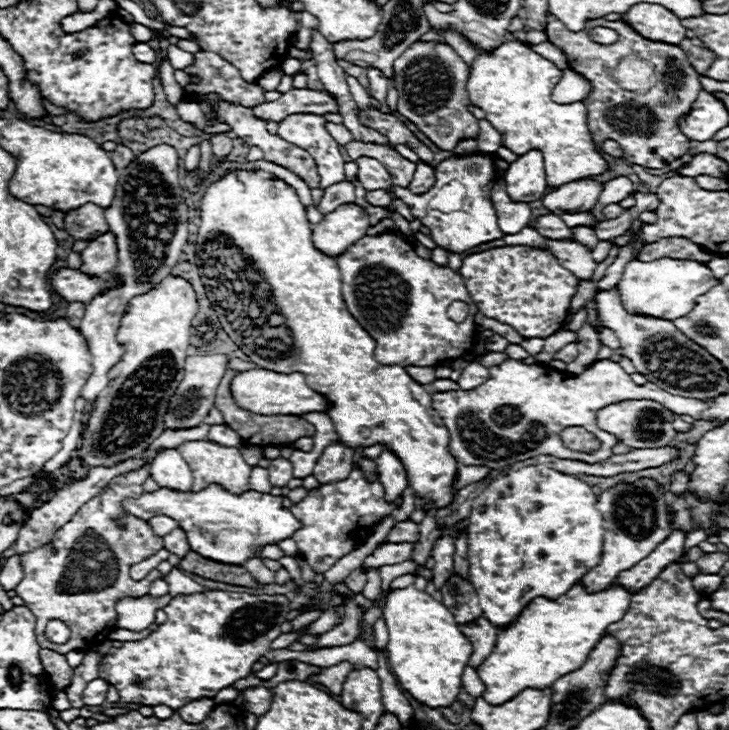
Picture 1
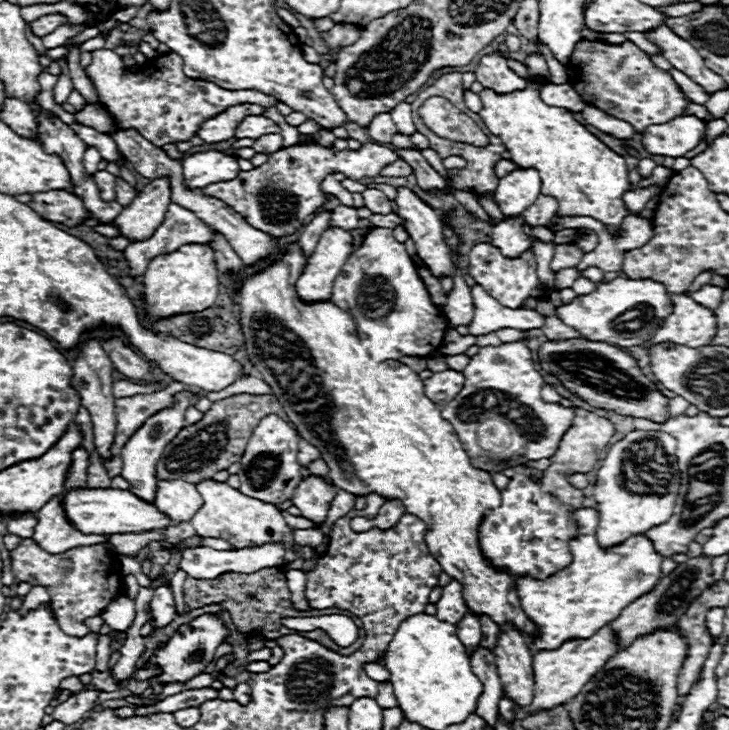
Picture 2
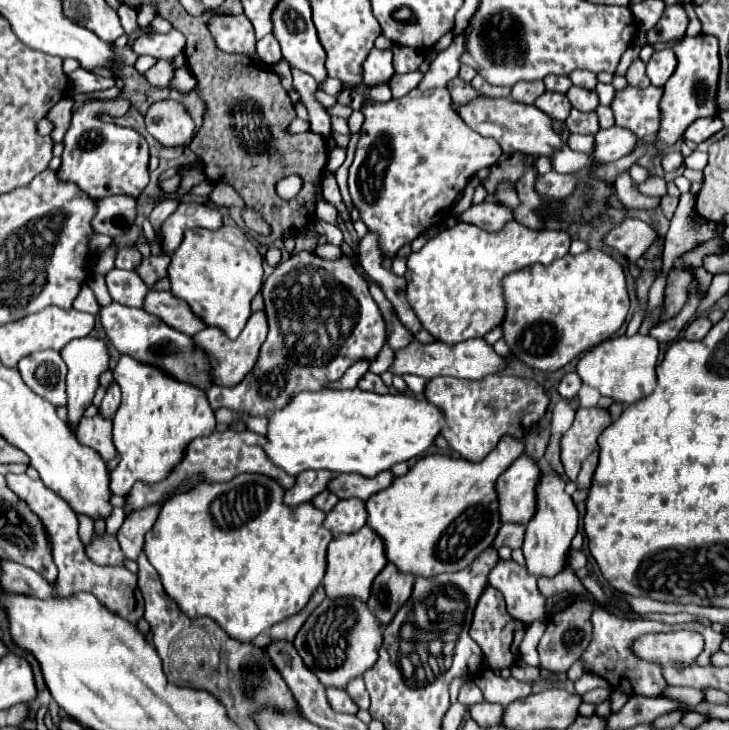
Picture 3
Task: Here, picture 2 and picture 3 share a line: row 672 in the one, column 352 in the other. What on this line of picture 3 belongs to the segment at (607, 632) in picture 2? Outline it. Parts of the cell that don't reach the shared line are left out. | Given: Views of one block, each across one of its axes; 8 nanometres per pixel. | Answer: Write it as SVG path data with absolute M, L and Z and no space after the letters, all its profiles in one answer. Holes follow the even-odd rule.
M362 526L354 534L338 534L328 546L328 570L324 576L324 588L328 598L340 598L340 596L354 596L360 600L366 600L370 596L372 580L378 576L378 572L388 564L386 550L382 538L370 528Z

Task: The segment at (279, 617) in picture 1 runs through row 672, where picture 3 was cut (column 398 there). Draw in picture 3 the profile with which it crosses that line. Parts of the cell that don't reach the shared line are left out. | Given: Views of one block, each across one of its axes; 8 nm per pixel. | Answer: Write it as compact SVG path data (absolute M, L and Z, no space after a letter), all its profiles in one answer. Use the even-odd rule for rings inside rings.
M458 36L446 50L442 50L442 52L432 60L430 70L424 74L424 78L422 78L422 82L420 82L420 86L418 86L416 90L412 90L410 94L406 94L406 96L400 98L400 100L390 100L390 102L386 102L386 104L382 104L382 102L368 102L368 104L362 108L366 120L364 120L364 126L362 126L362 138L360 138L360 142L358 142L358 148L356 148L354 162L352 162L352 166L350 166L348 186L350 186L350 196L352 196L354 206L360 210L360 218L364 220L364 224L368 226L368 230L372 230L372 232L376 232L376 234L380 236L380 246L382 246L382 250L384 250L388 256L396 254L406 242L412 242L416 236L420 236L422 232L426 232L430 226L440 224L440 222L448 216L450 206L454 204L454 200L456 200L456 196L462 192L462 188L468 184L468 180L470 180L478 170L488 168L490 164L494 164L494 162L500 158L500 154L502 154L502 148L498 146L498 142L496 142L494 138L482 138L478 132L470 130L470 128L462 122L462 118L458 118L458 114L452 110L452 100L450 100L448 90L446 90L446 82L458 76L458 70L460 70L458 56L460 56L462 52L464 52L464 38Z

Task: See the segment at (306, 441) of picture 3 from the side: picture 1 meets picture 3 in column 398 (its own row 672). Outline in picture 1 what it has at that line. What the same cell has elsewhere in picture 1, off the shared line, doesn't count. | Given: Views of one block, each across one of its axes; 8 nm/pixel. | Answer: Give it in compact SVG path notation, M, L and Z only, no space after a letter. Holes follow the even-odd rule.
M408 586L390 590L382 618L390 634L388 664L398 684L420 704L430 708L450 706L460 692L462 670L472 654L472 644L460 632L460 624L450 610L424 590Z

